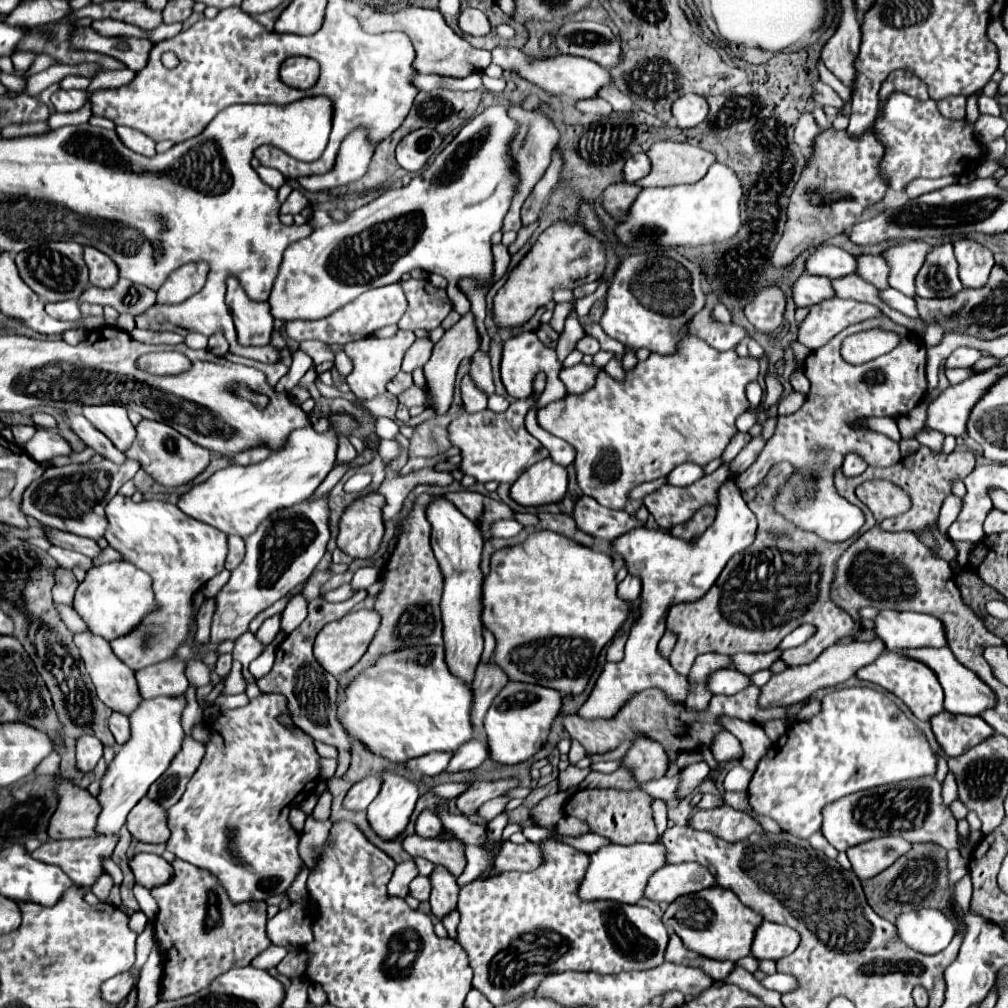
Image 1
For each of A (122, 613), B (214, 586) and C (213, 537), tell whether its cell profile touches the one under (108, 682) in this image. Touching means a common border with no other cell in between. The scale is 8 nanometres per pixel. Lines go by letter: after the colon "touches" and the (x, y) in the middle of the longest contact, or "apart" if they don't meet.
A: touches (99, 636)
B: apart
C: touches (120, 658)

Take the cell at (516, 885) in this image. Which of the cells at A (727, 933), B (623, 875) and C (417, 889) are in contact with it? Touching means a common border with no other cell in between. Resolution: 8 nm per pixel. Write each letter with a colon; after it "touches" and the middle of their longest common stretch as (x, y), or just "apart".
A: touches (664, 924)
B: touches (597, 900)
C: apart

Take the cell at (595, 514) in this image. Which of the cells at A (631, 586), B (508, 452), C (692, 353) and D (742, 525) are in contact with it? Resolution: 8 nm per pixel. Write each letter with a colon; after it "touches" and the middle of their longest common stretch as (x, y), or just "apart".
A: apart
B: apart
C: touches (602, 504)
D: touches (621, 535)

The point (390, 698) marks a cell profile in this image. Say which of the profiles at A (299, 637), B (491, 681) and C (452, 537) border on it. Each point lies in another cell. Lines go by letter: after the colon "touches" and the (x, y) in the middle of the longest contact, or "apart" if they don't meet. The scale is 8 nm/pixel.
A: touches (340, 722)
B: touches (469, 712)
C: touches (450, 671)

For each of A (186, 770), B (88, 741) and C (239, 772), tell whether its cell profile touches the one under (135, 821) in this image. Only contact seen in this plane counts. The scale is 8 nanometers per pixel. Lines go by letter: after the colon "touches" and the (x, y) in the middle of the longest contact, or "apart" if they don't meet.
A: touches (156, 802)
B: apart
C: touches (167, 826)

